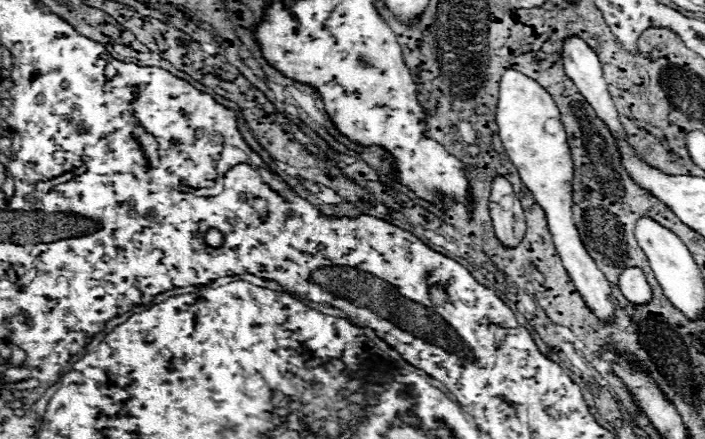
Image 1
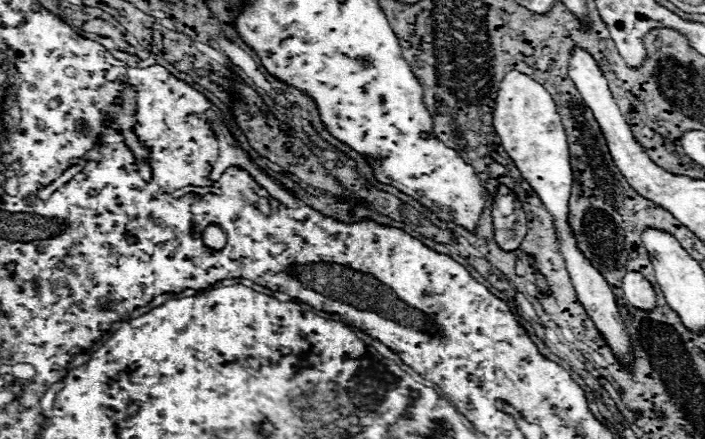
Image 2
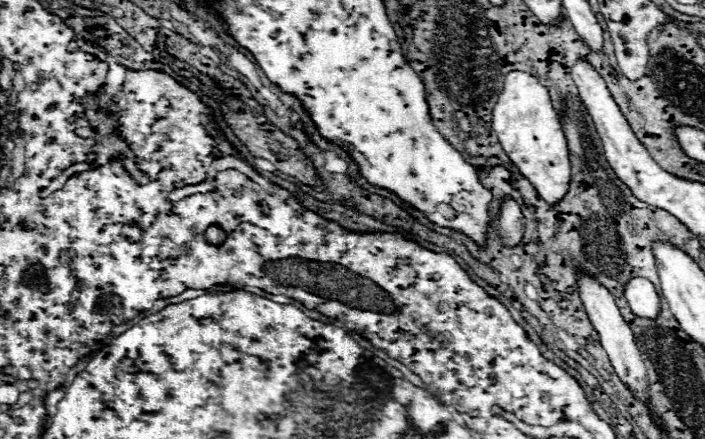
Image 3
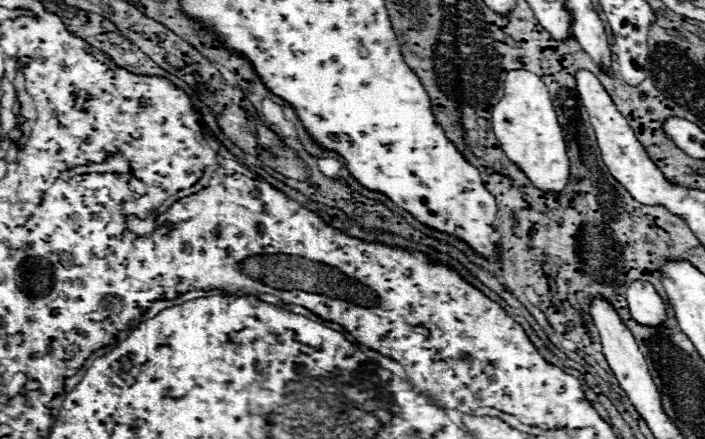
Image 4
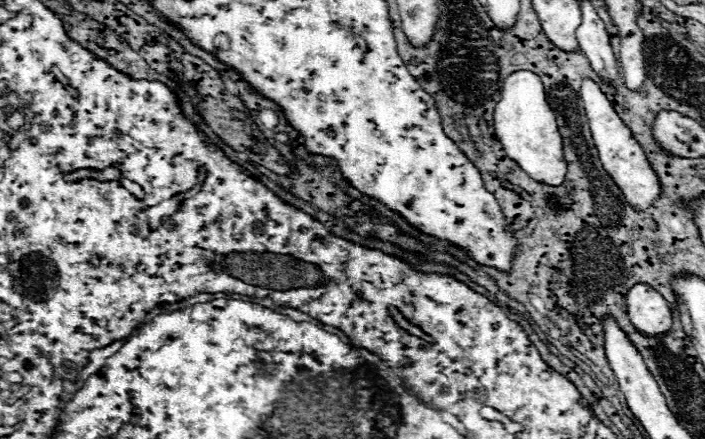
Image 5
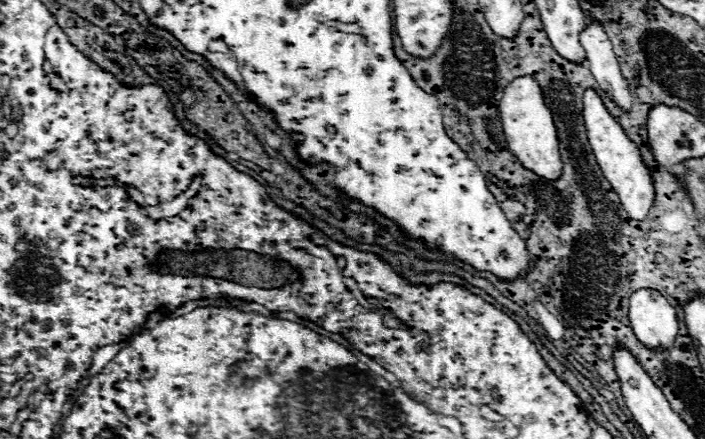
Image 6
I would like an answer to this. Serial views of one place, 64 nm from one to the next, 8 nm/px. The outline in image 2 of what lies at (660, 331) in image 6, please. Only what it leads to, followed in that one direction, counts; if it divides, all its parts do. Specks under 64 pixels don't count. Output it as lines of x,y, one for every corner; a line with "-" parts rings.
628,272
624,276
624,300
644,312
650,312
650,308
656,308
656,292
652,284
640,274
640,272

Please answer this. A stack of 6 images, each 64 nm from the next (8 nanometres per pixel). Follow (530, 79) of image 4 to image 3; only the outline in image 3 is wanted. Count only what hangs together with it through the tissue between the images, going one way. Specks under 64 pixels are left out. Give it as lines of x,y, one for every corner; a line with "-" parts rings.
514,70
506,76
502,94
492,112
492,128
498,134
498,140
508,158
532,182
532,186
546,202
554,204
556,200
564,198
572,176
568,144
550,94
536,76
520,70

